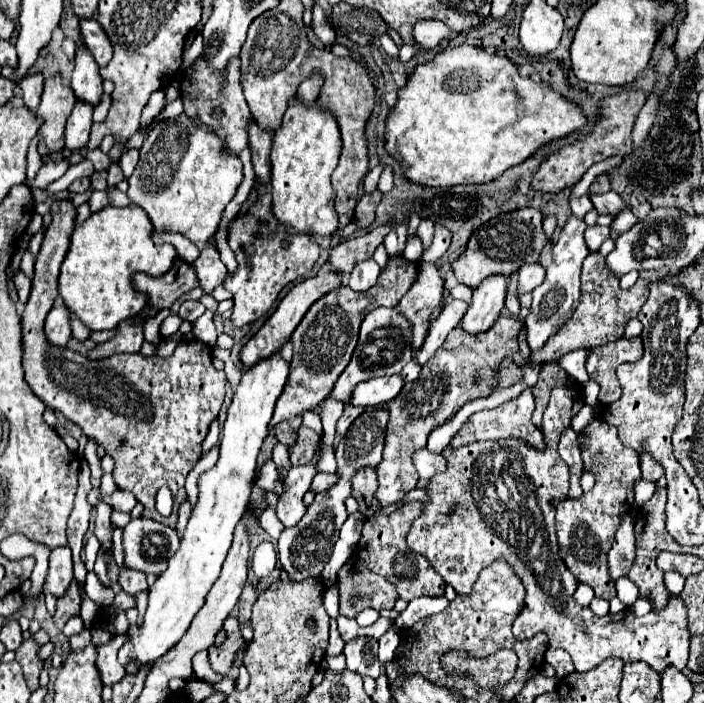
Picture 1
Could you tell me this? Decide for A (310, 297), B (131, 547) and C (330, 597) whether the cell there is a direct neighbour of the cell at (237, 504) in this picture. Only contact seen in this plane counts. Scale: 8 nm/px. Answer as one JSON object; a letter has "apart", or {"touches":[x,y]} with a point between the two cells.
{"A":{"touches":[260,360]},"B":{"touches":[171,556]},"C":"apart"}

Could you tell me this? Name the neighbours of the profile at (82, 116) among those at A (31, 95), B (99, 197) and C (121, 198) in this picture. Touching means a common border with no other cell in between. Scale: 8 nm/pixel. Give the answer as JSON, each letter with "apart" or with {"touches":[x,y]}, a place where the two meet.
{"A":"apart","B":"apart","C":"apart"}

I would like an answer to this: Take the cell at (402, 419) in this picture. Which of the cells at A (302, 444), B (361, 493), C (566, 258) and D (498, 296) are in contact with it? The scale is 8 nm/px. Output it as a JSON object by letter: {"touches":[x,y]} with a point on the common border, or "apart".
{"A":"apart","B":{"touches":[377,489]},"C":{"touches":[525,336]},"D":{"touches":[484,330]}}

